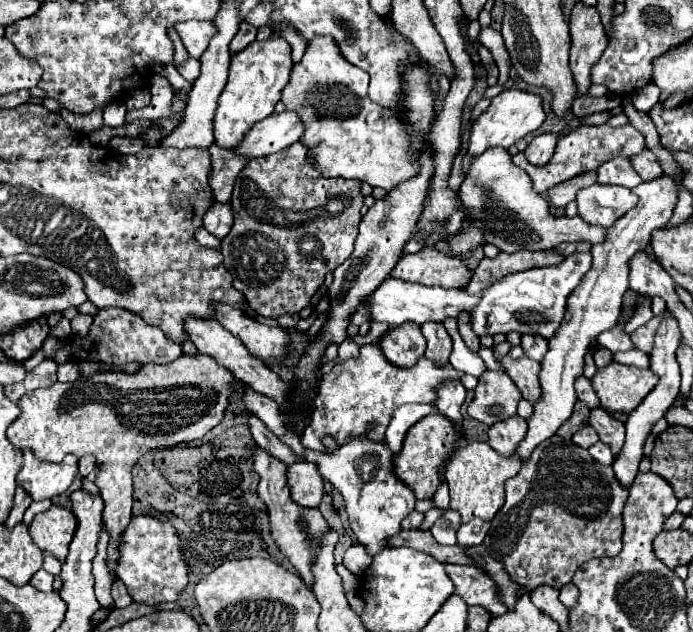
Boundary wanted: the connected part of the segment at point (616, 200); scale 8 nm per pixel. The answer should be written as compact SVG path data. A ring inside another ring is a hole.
M598 185L586 187L576 197L578 215L590 225L610 227L616 219L620 219L626 211L636 207L638 197L618 185Z

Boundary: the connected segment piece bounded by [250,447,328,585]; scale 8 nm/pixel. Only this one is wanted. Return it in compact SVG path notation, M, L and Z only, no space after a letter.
M256 447L252 453L252 469L260 475L258 483L258 495L266 503L266 511L270 515L270 529L272 529L272 539L280 547L280 551L290 559L290 563L300 571L300 577L312 585L314 577L310 571L310 561L312 561L312 551L316 547L316 539L322 531L326 531L328 523L322 519L318 509L304 509L298 507L290 499L290 491L286 485L286 463L278 463L268 451L262 451L262 447Z

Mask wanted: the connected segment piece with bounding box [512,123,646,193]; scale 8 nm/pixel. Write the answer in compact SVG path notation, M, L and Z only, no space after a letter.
M582 125L578 127L576 131L568 133L568 135L562 135L558 139L558 145L556 145L556 153L554 157L550 159L550 163L538 167L538 165L532 165L524 153L518 153L512 161L524 169L530 179L532 179L532 187L534 191L538 193L546 193L550 187L562 183L562 181L568 181L576 175L582 175L586 171L594 171L598 169L606 159L614 159L614 157L634 157L638 153L642 153L646 149L646 143L644 143L644 135L640 131L636 131L634 127L624 125L624 127L610 127L610 125L598 125L598 127L590 127L590 125Z

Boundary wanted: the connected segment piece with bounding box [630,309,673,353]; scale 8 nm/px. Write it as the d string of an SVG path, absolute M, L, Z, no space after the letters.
M666 309L662 314L652 317L646 325L638 327L638 329L630 335L632 341L634 341L634 345L636 345L636 349L642 349L642 351L650 353L652 341L654 341L654 335L656 335L656 329L660 327L660 323L671 316L673 316L672 313Z

